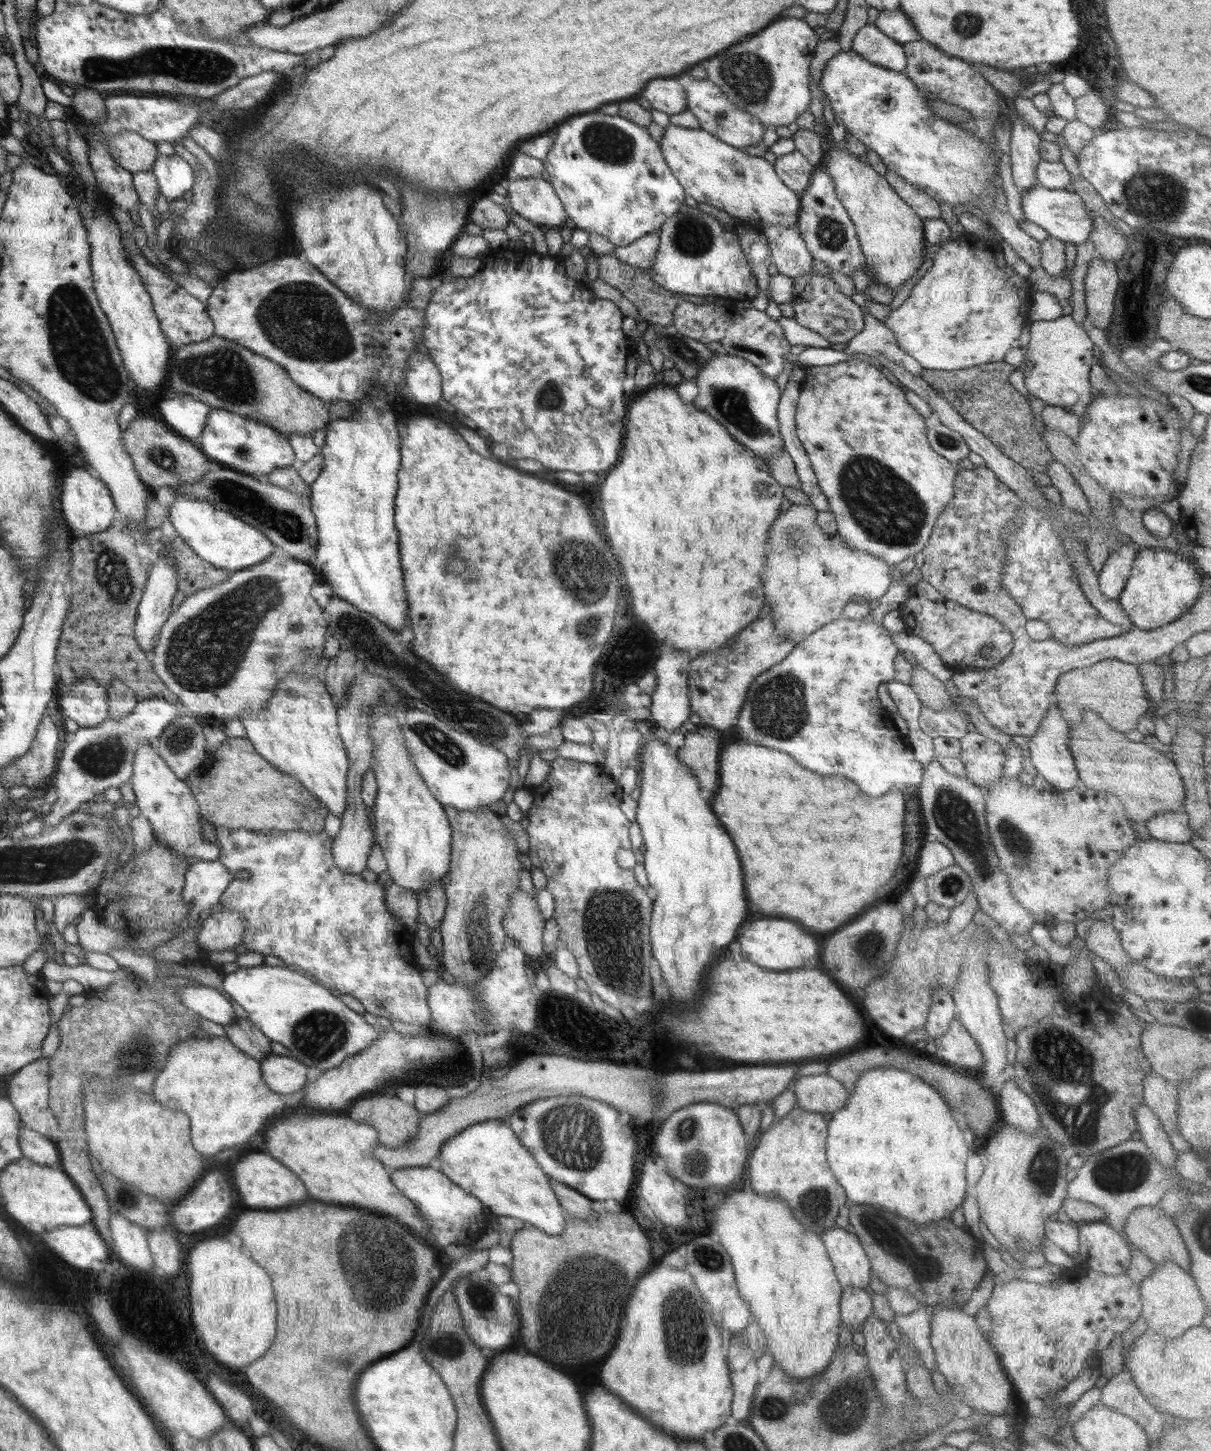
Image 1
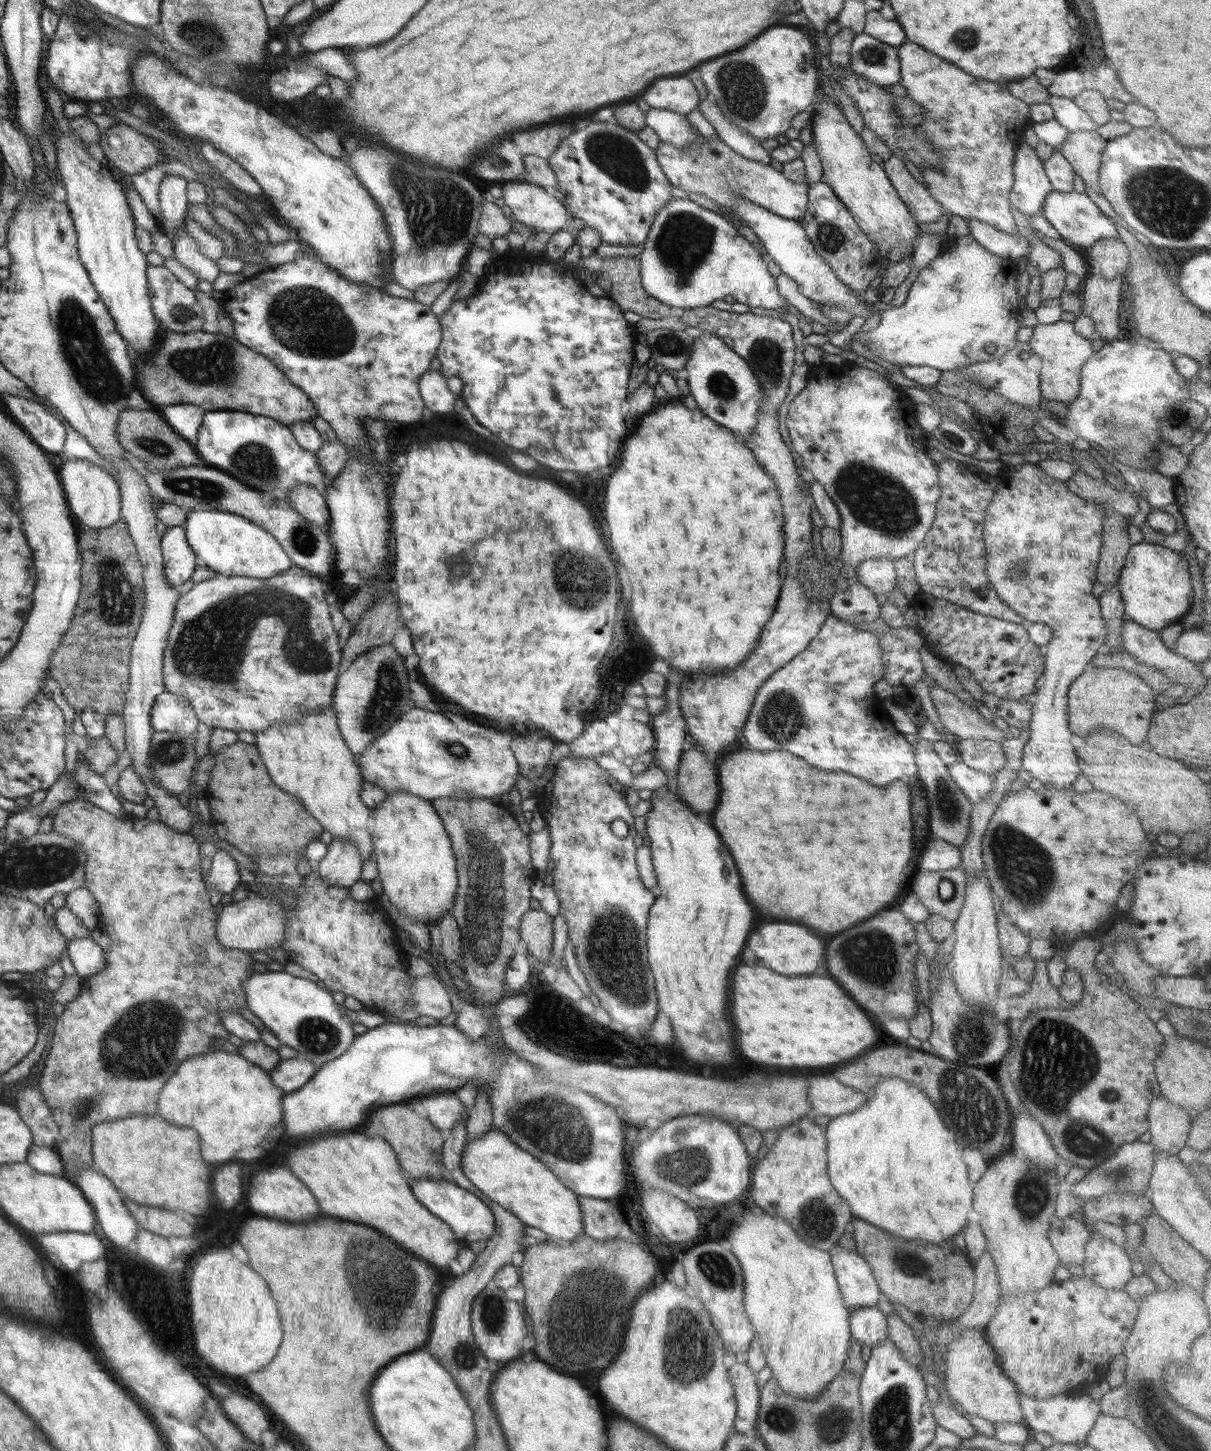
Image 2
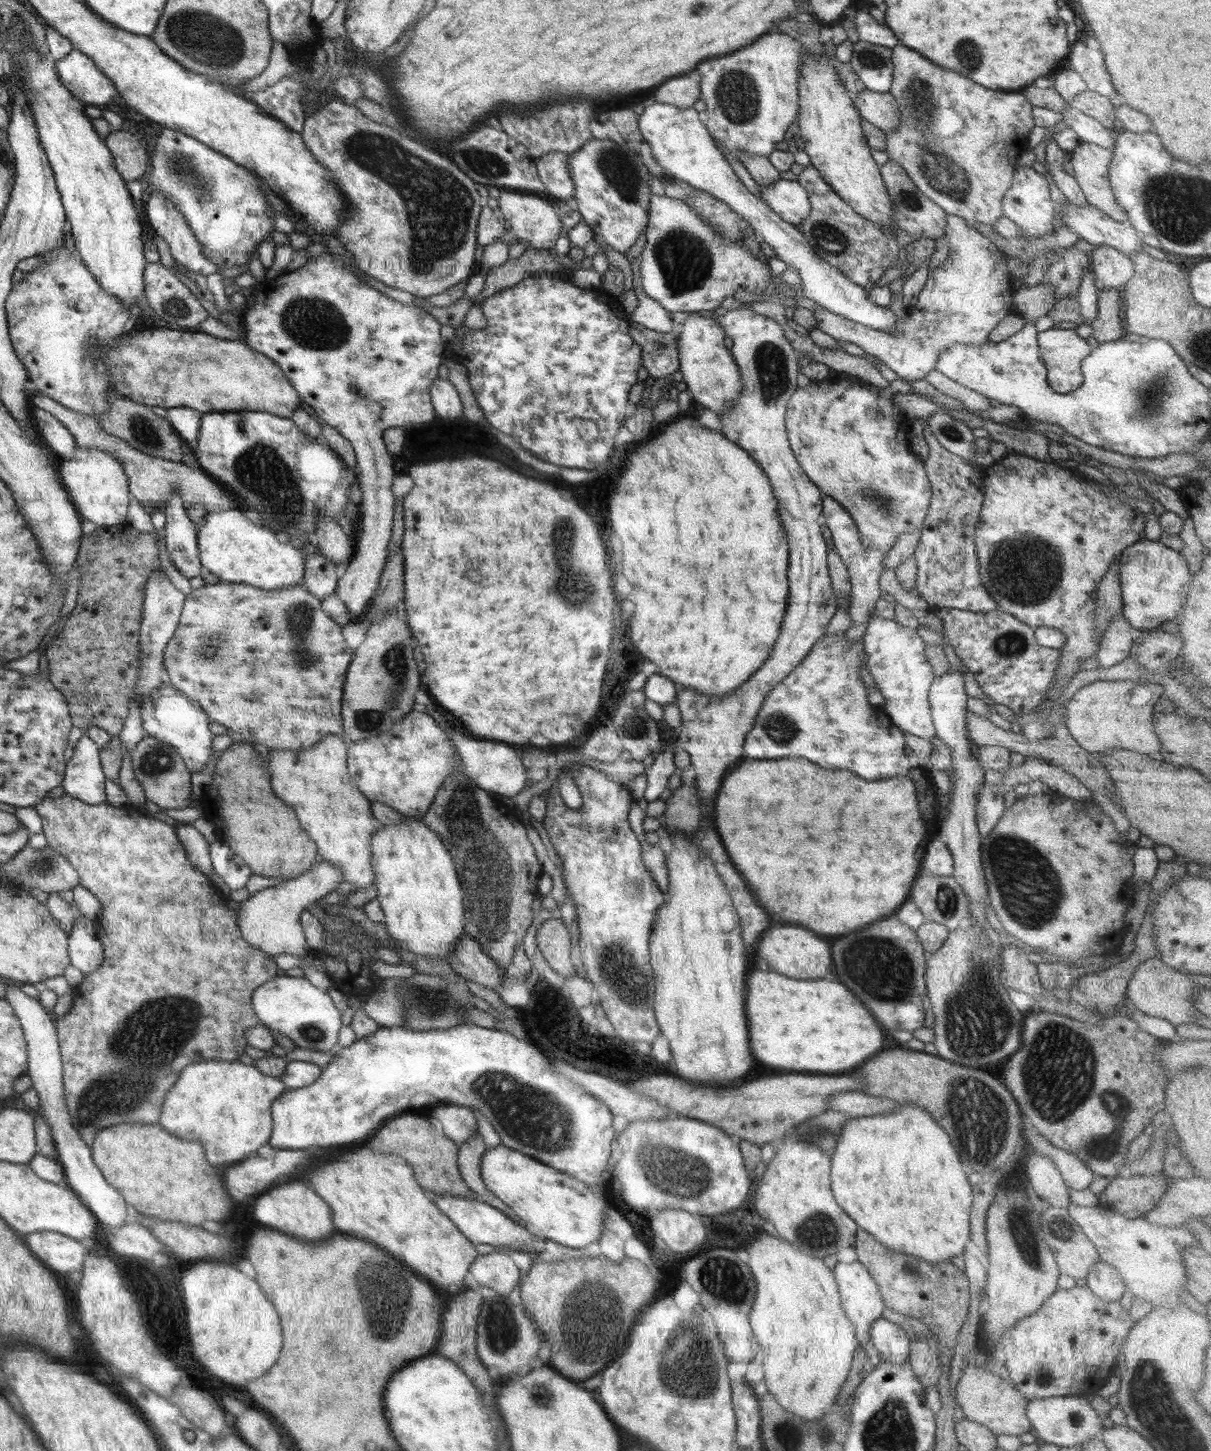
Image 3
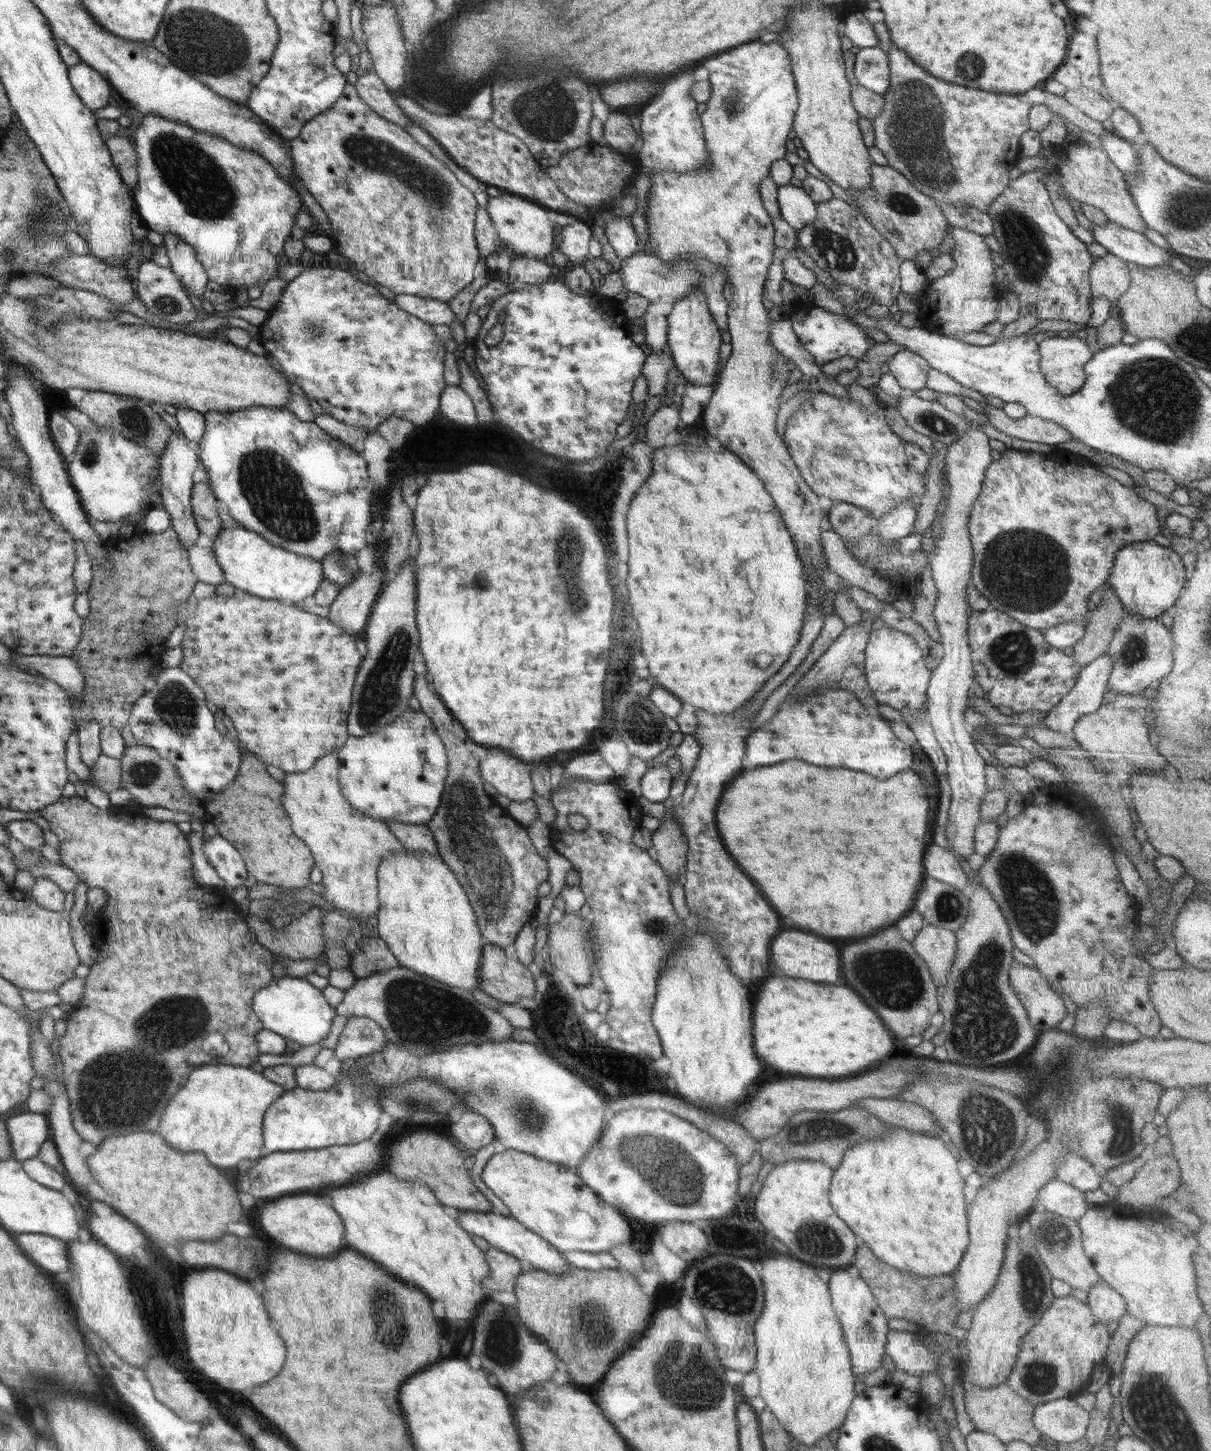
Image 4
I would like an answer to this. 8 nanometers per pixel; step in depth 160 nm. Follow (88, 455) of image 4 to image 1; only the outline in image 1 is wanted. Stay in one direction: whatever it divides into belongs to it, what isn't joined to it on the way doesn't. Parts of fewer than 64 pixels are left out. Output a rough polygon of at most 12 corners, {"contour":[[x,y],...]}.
{"contour":[[85,465],[62,480],[61,512],[76,538],[111,527],[116,502]]}

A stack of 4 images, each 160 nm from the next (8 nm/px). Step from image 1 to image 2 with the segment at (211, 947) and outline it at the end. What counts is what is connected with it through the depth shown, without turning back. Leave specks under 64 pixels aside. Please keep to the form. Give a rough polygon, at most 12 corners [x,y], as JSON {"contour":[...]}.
{"contour":[[257,895],[221,906],[218,943],[248,952],[280,948],[281,901]]}

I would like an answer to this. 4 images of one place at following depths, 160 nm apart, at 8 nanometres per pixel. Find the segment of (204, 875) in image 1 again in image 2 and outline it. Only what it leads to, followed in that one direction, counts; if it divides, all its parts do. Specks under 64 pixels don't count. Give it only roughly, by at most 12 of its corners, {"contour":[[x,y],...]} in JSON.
{"contour":[[217,849],[207,887],[231,894],[241,882],[237,862]]}

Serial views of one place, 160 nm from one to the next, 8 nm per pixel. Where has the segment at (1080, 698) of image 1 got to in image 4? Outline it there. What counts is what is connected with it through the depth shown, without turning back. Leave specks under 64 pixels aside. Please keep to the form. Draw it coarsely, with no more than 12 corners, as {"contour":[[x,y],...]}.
{"contour":[[1108,689],[1075,722],[1078,744],[1116,784],[1162,774],[1143,691]]}

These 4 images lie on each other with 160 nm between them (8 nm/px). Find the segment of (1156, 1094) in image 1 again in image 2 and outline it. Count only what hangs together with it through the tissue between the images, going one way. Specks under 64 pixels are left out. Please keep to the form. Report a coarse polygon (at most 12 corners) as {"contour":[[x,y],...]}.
{"contour":[[1160,1094],[1147,1121],[1156,1151],[1186,1150],[1193,1119]]}

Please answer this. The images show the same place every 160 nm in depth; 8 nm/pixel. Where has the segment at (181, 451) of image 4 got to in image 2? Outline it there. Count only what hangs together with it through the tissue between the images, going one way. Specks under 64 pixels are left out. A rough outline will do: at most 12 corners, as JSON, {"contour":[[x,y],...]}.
{"contour":[[183,527],[166,530],[161,551],[167,583],[178,589],[199,564]]}

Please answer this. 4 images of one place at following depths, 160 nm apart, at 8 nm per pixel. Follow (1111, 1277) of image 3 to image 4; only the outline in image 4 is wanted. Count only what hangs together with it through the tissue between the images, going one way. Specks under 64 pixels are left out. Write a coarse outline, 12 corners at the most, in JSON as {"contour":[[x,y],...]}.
{"contour":[[1102,1279],[1087,1305],[1108,1324],[1127,1311],[1125,1298]]}

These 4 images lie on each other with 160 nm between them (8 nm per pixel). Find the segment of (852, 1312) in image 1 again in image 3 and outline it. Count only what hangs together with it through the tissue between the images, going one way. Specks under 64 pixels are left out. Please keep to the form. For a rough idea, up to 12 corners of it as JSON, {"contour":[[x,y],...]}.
{"contour":[[883,1317],[870,1325],[872,1346],[882,1360],[909,1362],[907,1326]]}

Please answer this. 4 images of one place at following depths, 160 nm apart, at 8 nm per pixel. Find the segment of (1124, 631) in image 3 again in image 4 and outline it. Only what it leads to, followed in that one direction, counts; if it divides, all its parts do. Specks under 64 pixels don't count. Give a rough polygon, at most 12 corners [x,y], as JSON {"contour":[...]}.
{"contour":[[1108,652],[1082,668],[1071,691],[1046,712],[1045,727],[1066,734],[1108,690]]}

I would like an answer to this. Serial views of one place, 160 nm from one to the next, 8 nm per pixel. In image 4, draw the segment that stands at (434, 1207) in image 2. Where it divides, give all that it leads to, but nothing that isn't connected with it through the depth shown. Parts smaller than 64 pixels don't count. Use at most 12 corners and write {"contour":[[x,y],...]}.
{"contour":[[454,1211],[466,1232],[553,1275],[562,1252],[512,1216]]}

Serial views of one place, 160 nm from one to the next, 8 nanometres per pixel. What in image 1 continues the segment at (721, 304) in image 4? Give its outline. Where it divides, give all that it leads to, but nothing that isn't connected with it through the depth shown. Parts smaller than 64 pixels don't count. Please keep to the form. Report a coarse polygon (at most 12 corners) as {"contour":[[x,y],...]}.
{"contour":[[685,203],[649,272],[676,293],[750,301],[738,235]]}

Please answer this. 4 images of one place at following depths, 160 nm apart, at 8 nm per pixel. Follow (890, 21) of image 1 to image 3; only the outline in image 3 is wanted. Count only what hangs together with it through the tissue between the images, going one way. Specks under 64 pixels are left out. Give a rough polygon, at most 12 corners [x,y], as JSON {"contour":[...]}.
{"contour":[[868,10],[853,11],[854,40],[890,49],[899,45],[888,25]]}

